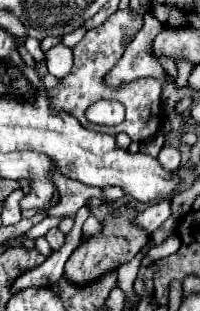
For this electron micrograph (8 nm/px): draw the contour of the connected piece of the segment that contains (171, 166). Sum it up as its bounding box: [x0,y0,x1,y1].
[157,148,181,170]

